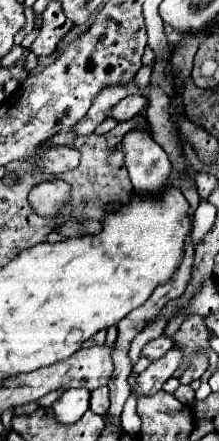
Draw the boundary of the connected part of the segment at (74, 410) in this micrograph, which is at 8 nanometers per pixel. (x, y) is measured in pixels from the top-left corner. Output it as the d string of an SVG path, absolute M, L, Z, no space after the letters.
M70 388L66 390L54 404L54 416L60 420L60 424L74 424L82 418L82 414L88 410L88 398L90 392L86 388Z

